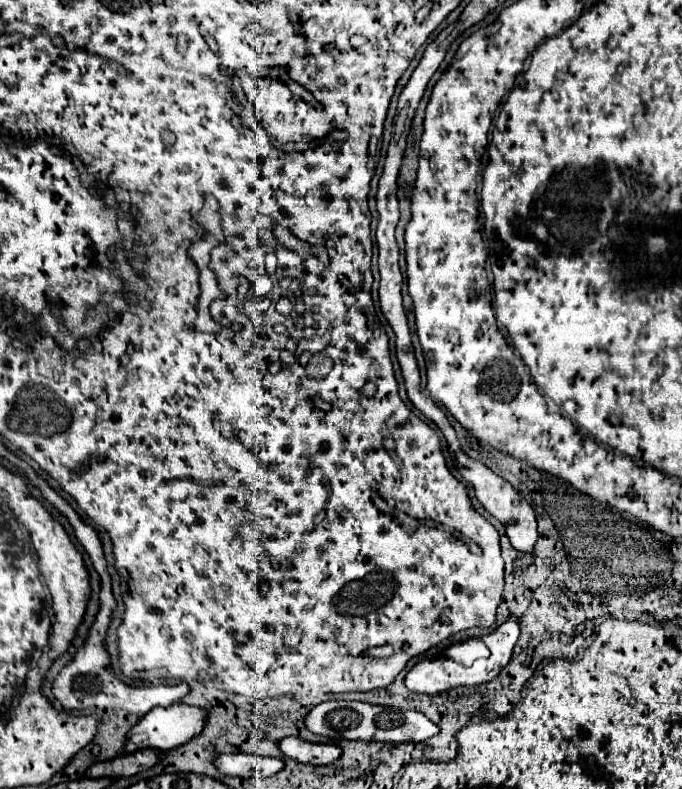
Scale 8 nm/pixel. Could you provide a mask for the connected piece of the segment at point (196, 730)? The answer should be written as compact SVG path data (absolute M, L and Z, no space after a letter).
M173 703L165 709L151 709L141 717L139 725L129 731L129 737L135 733L147 733L145 747L171 751L179 745L185 745L197 737L205 727L205 709L191 707L185 703Z

